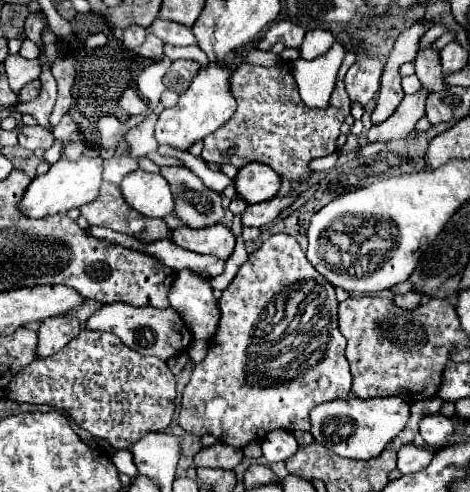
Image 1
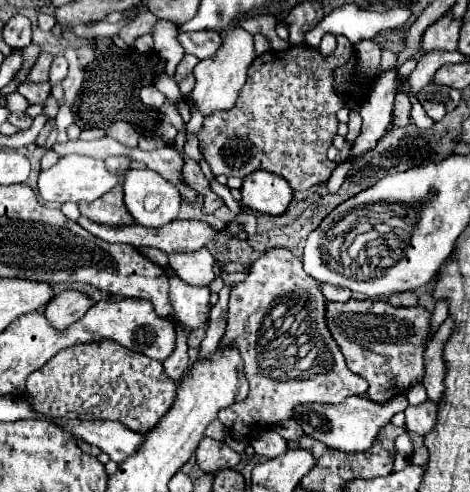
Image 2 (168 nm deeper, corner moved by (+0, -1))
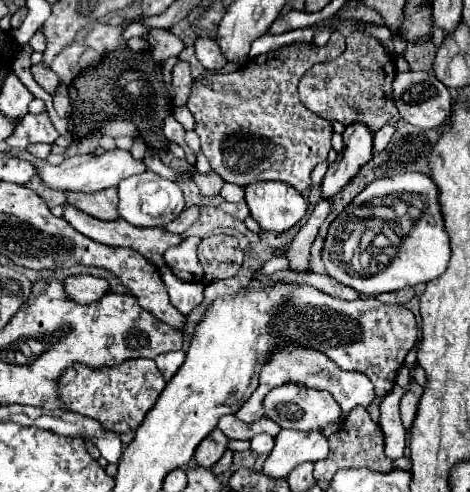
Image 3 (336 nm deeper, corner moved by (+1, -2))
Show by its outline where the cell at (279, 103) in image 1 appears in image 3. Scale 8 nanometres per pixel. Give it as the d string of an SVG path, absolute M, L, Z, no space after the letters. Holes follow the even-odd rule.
M333 32L327 46L291 44L249 60L231 74L217 74L207 84L195 78L187 108L195 116L195 132L215 174L225 182L247 186L259 180L281 180L305 192L313 168L331 150L331 122L305 110L297 98L301 76L319 62L329 62L345 50L345 36Z

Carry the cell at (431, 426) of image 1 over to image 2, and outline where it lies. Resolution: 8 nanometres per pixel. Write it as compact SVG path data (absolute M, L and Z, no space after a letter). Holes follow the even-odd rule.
M426 399L422 405L408 405L404 411L406 429L418 435L426 435L426 431L432 431L436 425L436 409L438 405L430 399Z

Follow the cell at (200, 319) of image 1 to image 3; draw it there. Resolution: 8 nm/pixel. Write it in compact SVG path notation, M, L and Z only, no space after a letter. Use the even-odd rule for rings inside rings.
M167 266L159 268L161 278L167 286L167 292L171 296L171 304L181 312L181 314L189 314L191 310L195 310L201 300L203 300L203 284L191 284L191 282L183 282L179 280Z

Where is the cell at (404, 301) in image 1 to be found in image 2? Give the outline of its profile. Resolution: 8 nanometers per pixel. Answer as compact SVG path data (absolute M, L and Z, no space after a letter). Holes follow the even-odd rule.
M394 293L388 297L388 303L394 307L410 307L418 303L418 297L416 293Z

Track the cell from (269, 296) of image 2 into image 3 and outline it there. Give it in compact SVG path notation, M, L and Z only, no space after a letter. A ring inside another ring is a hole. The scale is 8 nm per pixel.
M285 340L283 344L279 344L277 348L271 350L271 356L261 366L257 390L243 404L243 408L239 408L239 412L235 414L235 418L243 420L247 424L261 420L263 418L263 396L267 396L267 392L271 388L277 388L277 386L283 386L283 384L289 384L289 382L293 382L293 384L305 384L307 388L315 388L315 390L327 390L327 392L331 392L333 398L343 408L343 412L351 412L359 404L367 406L375 398L373 384L371 384L371 380L367 380L365 374L341 370L329 356L323 356L323 352L313 352L313 348L299 346L293 340Z

